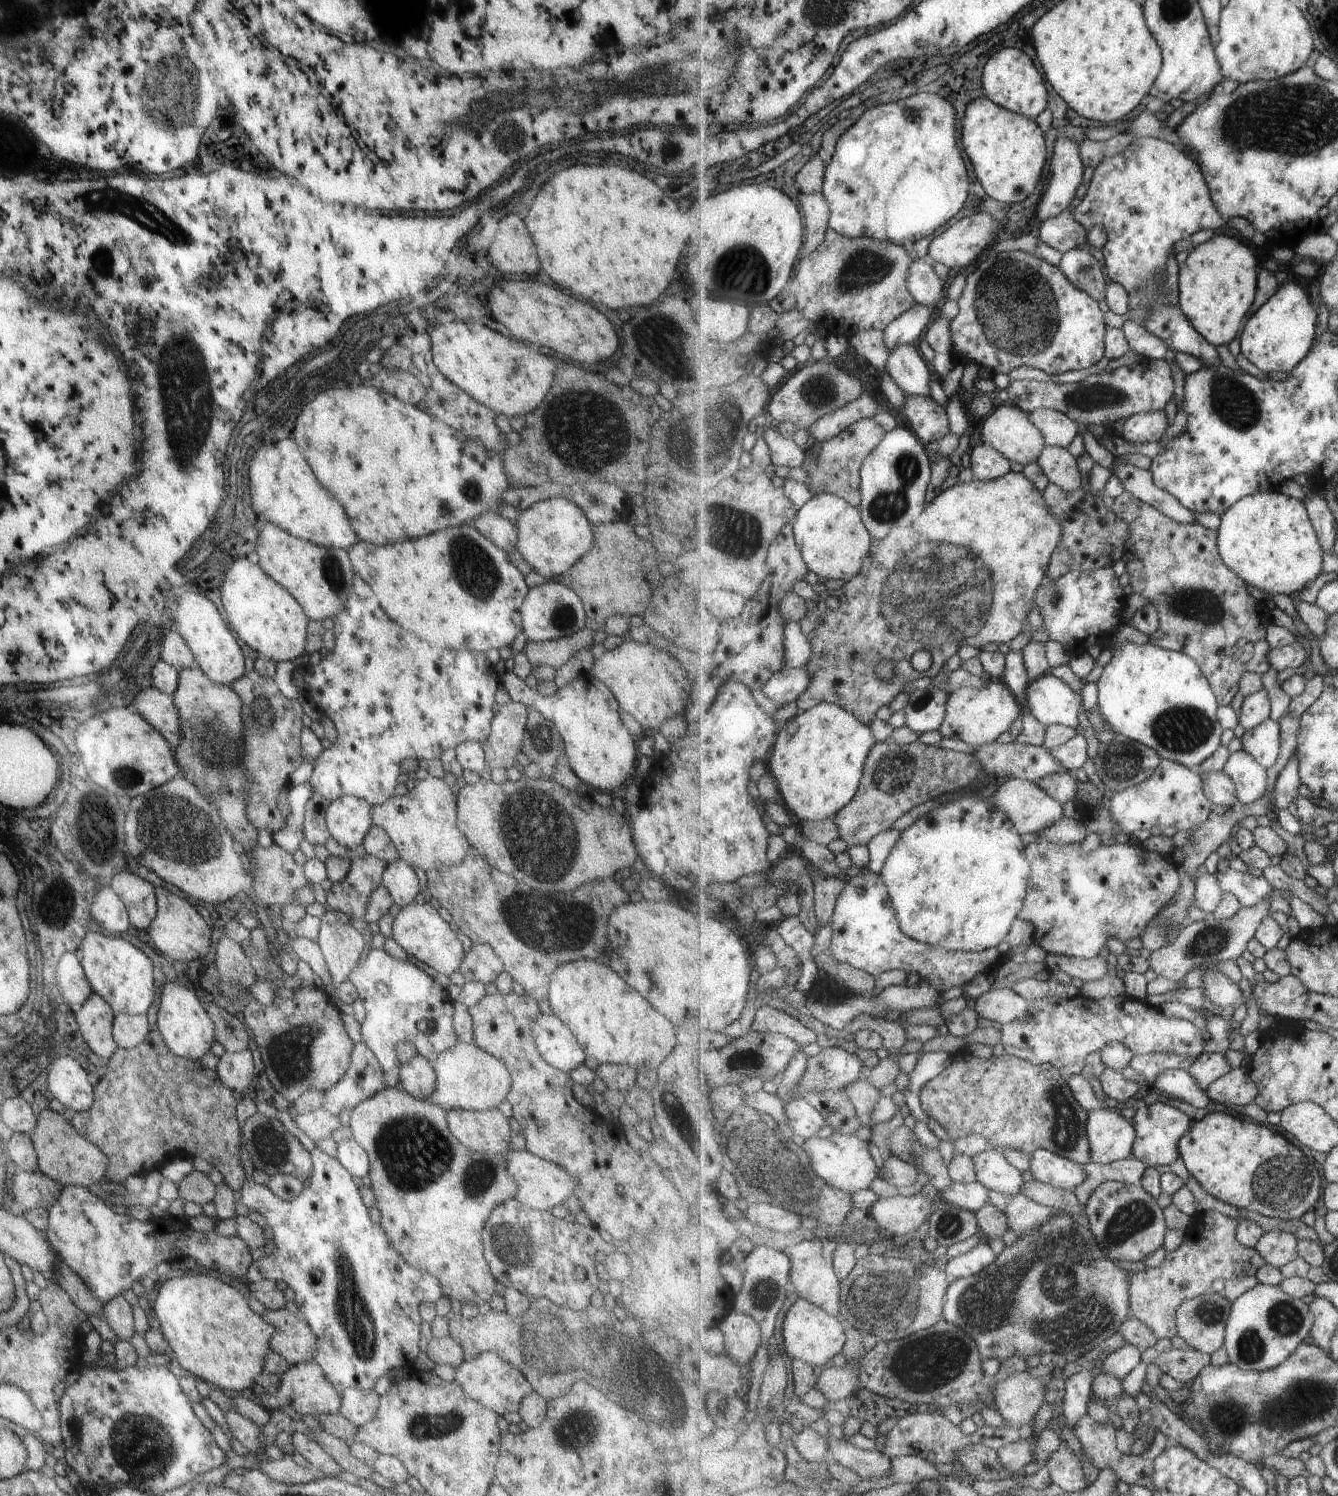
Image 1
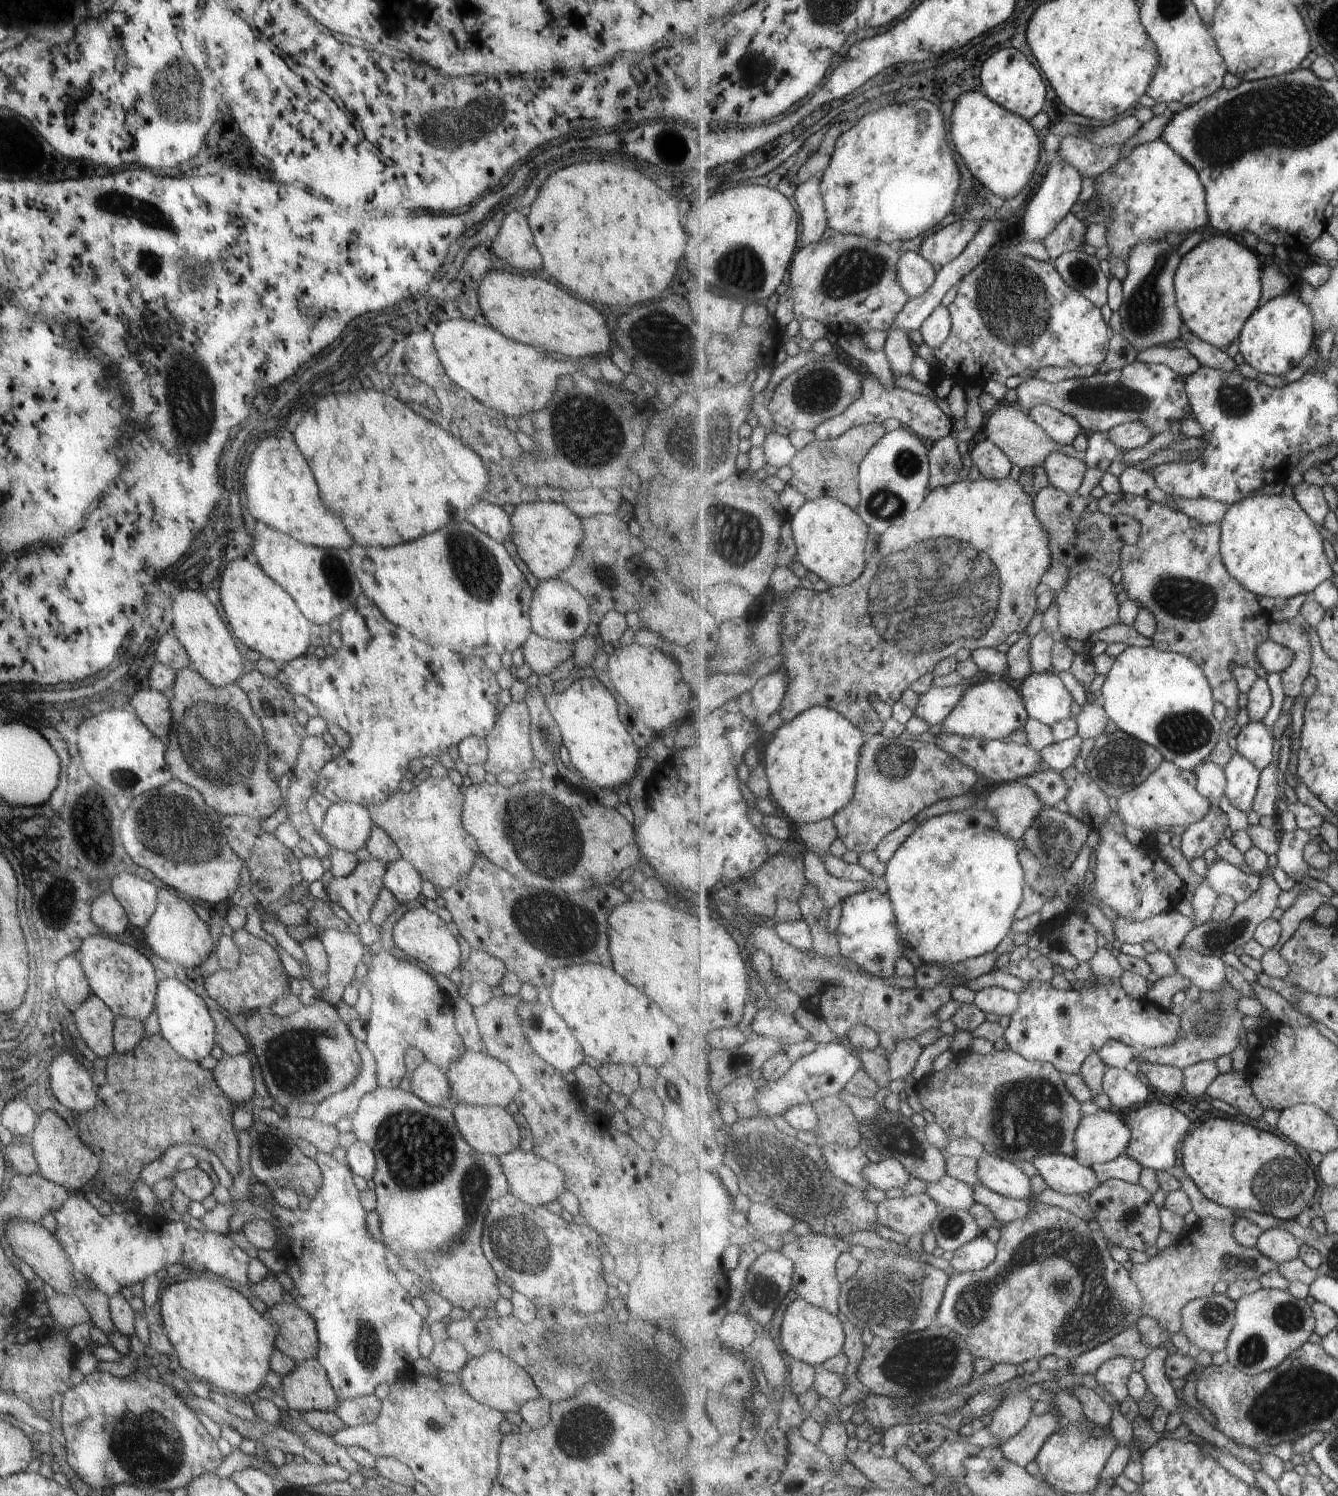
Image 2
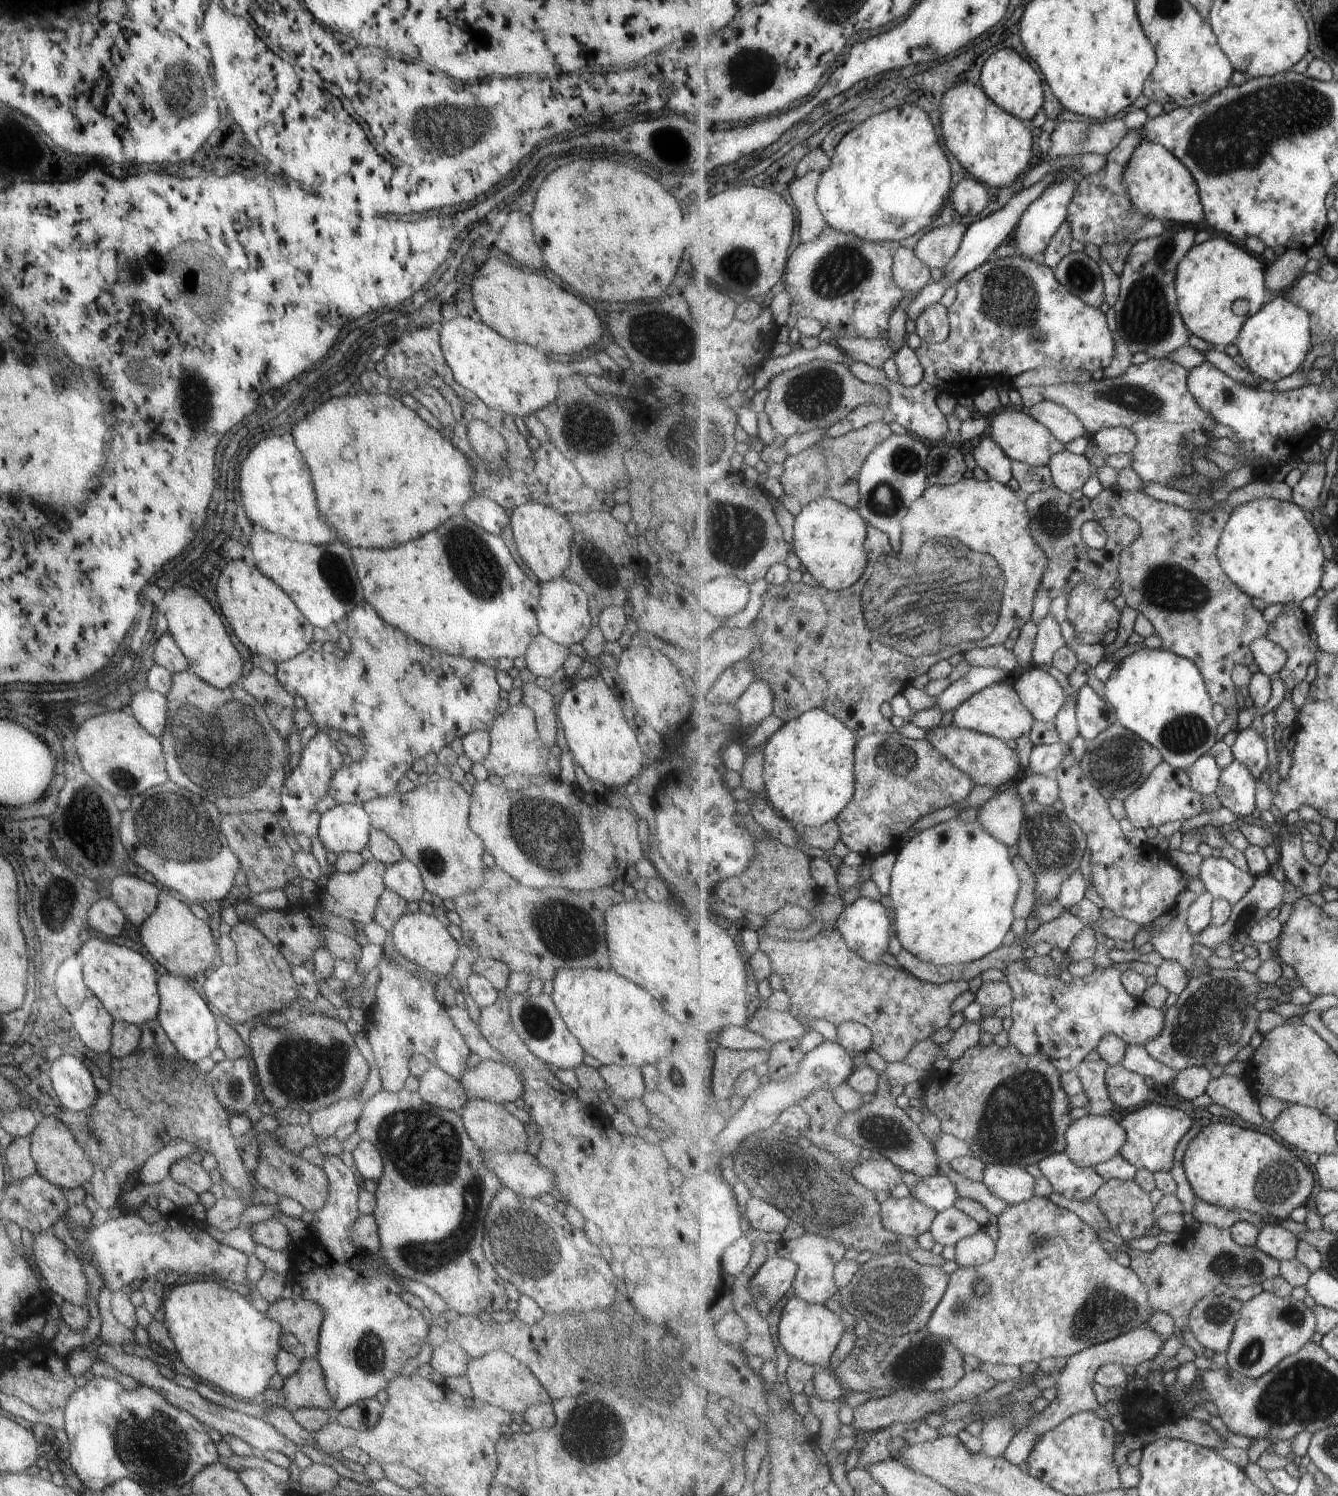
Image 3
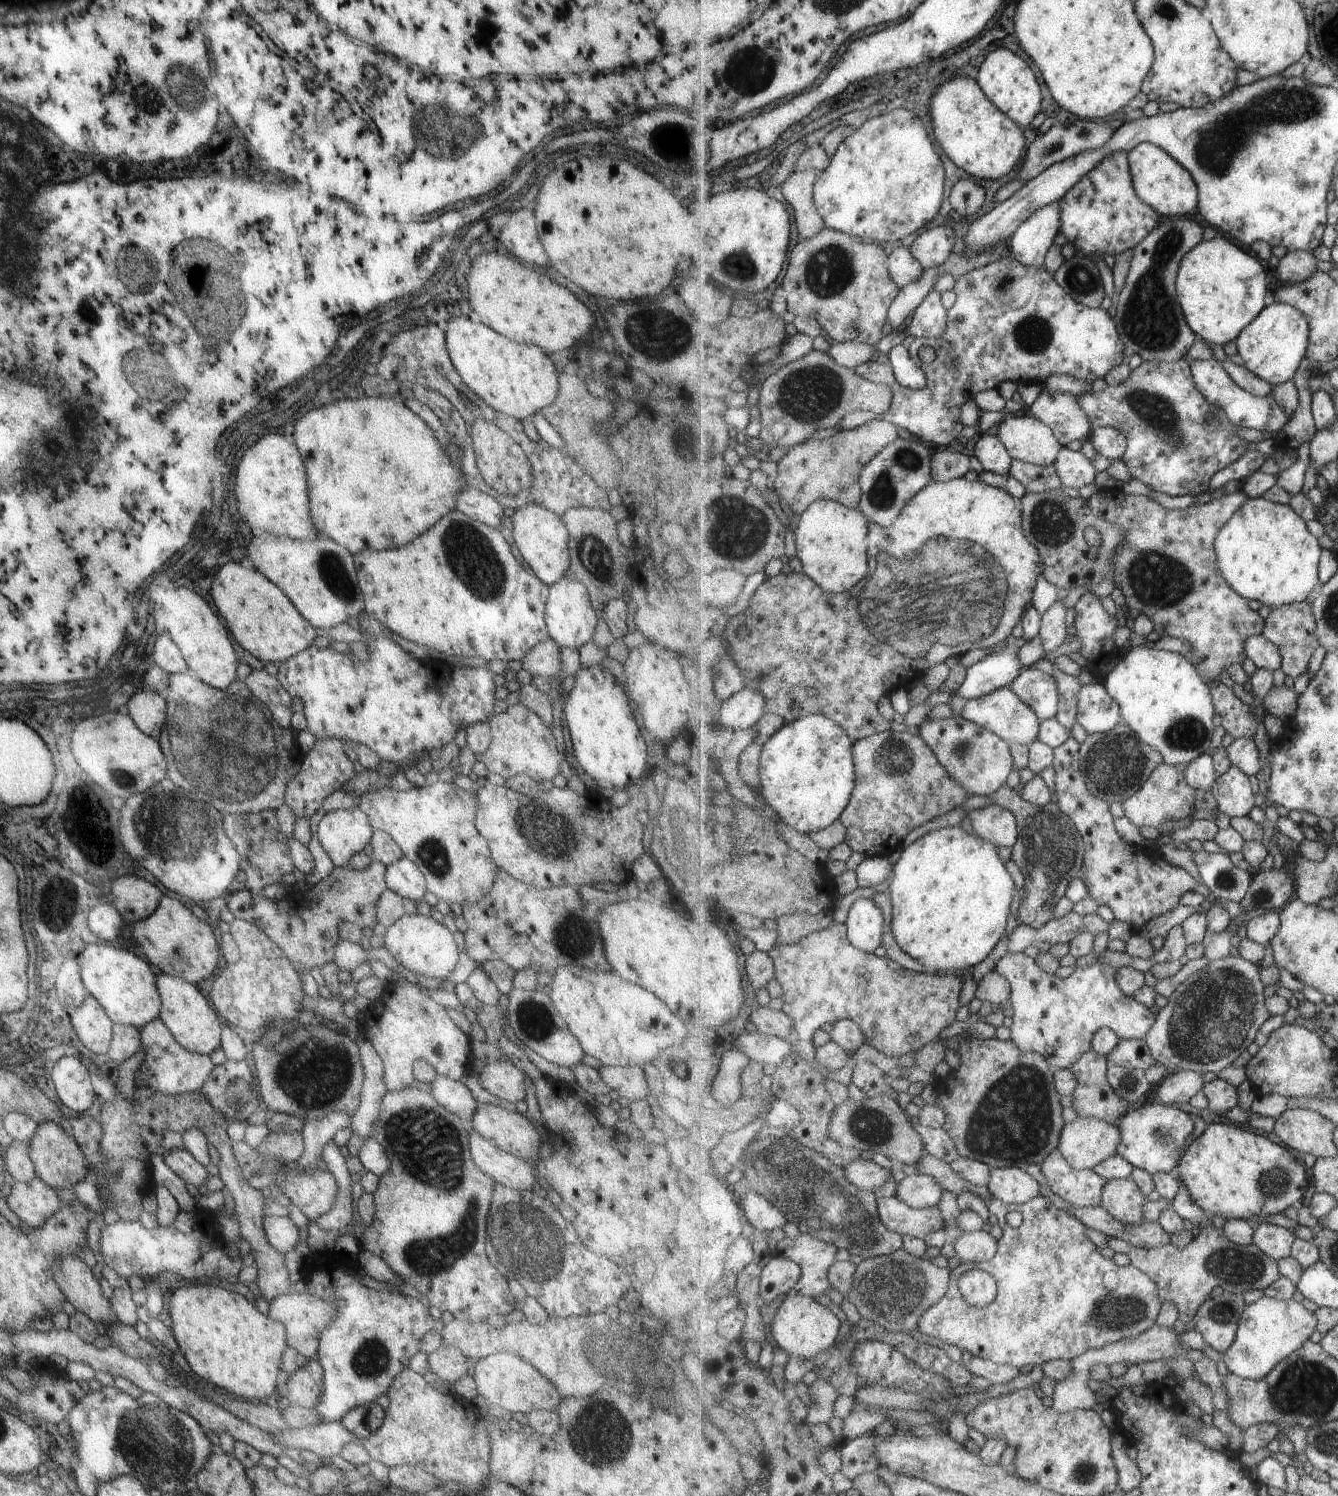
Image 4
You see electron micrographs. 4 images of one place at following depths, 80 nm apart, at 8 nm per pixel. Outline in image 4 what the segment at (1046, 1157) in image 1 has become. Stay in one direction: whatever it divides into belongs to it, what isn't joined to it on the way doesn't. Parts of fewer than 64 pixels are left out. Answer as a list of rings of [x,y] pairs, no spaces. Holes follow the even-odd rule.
[[[1053,1151],[1041,1165],[1050,1190],[1073,1207],[1101,1207],[1108,1179],[1093,1169],[1075,1170],[1058,1151]]]

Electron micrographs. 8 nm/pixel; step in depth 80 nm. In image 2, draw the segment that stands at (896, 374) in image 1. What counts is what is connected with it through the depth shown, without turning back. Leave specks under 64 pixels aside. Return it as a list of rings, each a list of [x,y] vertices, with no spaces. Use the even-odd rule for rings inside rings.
[[[897,327],[888,330],[884,351],[887,363],[893,370],[912,376],[915,354],[913,349],[913,342],[903,329]]]

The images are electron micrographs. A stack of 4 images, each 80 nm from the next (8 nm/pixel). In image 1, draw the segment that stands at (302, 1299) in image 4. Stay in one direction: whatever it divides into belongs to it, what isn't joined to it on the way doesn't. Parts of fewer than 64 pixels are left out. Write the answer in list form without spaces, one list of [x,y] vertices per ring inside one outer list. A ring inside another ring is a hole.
[[[290,1305],[275,1310],[265,1309],[260,1317],[274,1328],[268,1347],[288,1362],[289,1366],[312,1360],[315,1335]]]

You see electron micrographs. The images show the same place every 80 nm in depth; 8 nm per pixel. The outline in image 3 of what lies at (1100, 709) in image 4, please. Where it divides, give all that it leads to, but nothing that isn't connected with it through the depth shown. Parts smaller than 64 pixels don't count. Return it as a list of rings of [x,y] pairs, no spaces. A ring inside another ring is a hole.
[[[1087,684],[1078,692],[1076,701],[1080,734],[1087,741],[1095,740],[1118,720],[1114,706]]]

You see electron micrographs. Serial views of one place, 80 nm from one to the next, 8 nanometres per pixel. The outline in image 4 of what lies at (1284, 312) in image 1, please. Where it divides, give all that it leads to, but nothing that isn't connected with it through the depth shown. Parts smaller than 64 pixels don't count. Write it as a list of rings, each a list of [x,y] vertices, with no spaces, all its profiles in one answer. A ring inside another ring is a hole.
[[[1275,301],[1244,330],[1235,340],[1238,354],[1253,374],[1271,384],[1283,384],[1291,380],[1303,358],[1306,358],[1310,339],[1308,316],[1294,306]]]

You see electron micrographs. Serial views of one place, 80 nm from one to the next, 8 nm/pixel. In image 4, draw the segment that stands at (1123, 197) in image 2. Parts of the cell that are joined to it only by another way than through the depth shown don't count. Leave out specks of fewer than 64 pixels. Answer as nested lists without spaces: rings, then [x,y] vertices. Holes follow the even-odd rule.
[[[1142,142],[1128,152],[1132,179],[1137,194],[1149,206],[1155,207],[1163,219],[1169,217],[1195,216],[1200,204],[1196,179],[1168,151],[1150,142]]]

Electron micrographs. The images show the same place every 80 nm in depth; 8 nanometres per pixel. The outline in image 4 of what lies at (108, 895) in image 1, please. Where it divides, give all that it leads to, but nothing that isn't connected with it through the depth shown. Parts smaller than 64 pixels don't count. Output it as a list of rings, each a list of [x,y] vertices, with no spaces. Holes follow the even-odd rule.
[[[103,903],[89,909],[86,923],[87,928],[99,941],[108,943],[119,934],[123,920],[111,903]]]

